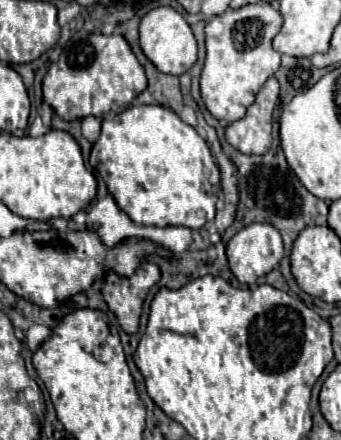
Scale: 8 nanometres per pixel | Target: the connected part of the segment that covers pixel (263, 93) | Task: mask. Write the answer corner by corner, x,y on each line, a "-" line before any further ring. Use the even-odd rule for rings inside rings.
269,77
267,83
257,93
255,103
247,109
243,119
227,125
225,139
231,147
247,155
263,155
271,147
271,125
273,109
279,99
279,83

